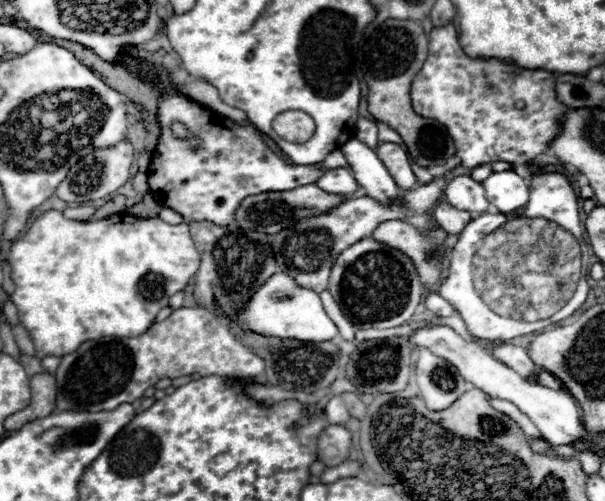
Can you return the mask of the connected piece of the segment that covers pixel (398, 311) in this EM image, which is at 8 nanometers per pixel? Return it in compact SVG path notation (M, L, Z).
M364 238L344 250L332 268L328 290L356 328L394 328L412 318L422 298L420 276L404 252Z

